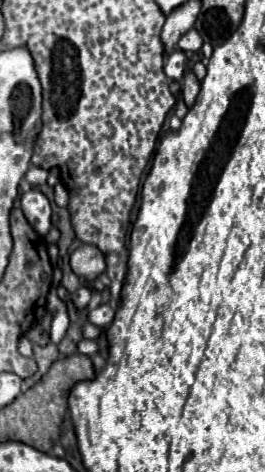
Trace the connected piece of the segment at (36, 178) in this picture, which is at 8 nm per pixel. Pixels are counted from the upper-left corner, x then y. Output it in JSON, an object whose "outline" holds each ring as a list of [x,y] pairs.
{"outline":[[[31,165],[31,167],[29,167],[29,171],[27,171],[27,175],[25,175],[25,179],[27,179],[33,187],[39,187],[39,185],[47,183],[47,175],[49,175],[49,173],[47,173],[45,169]]]}

